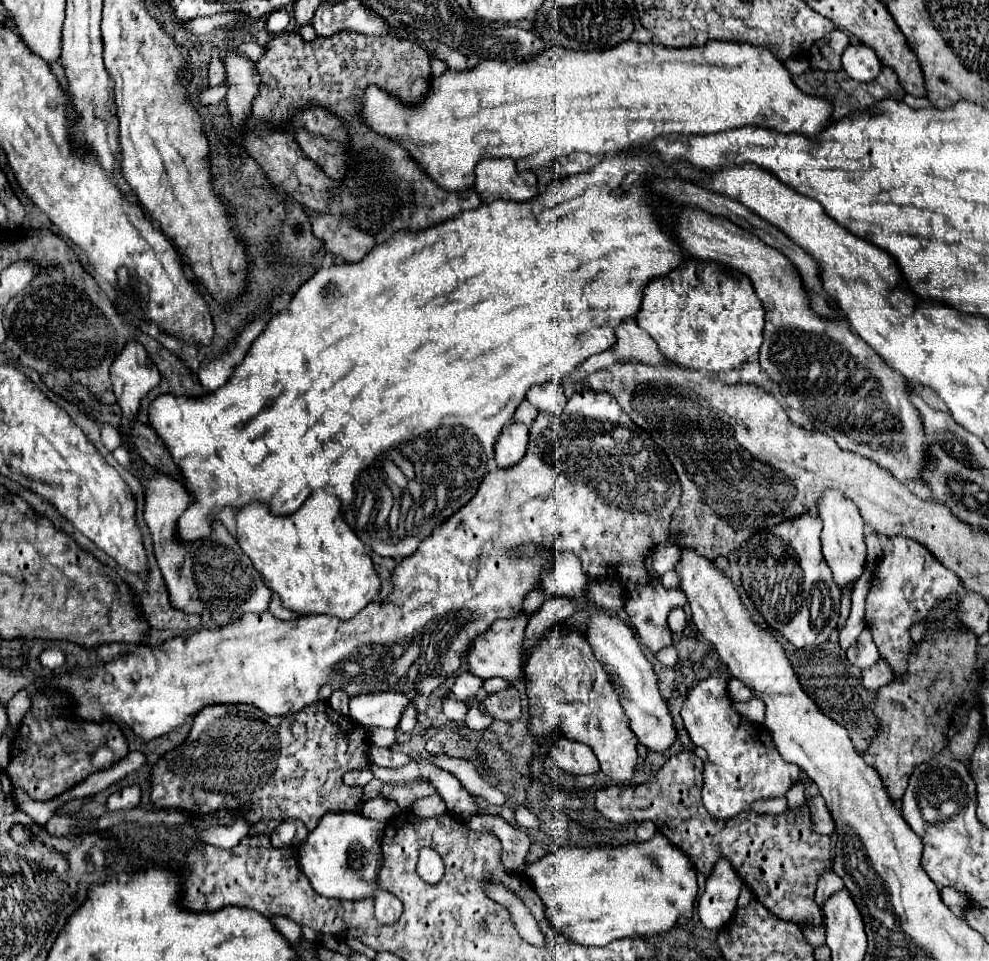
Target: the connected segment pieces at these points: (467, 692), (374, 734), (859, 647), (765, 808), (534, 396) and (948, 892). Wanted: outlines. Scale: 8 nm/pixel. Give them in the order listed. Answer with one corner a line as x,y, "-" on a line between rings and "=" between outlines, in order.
461,673
461,675
455,677
455,683
453,683
451,691
459,701
469,701
471,697
477,695
481,685
483,685
483,679
475,677
471,673
=
371,727
369,731
371,731
371,743
375,743
375,745
379,745
379,747
387,747
387,749
389,749
389,747
395,745
395,741
397,741
395,731
391,731
391,729
=
867,627
861,631
857,643
847,649
847,659
849,659
853,665
861,667
861,669
871,667
871,665
879,659
877,645
875,645
875,641
873,641
873,637
871,637
871,631
869,631
=
759,799
759,803
751,805
751,811
759,815
777,815
785,811
785,799
=
549,381
545,385
535,385
527,391
527,401
535,405
539,411
549,411
553,415
561,415
567,403
561,383
=
945,887
945,889
941,889
941,897
943,897
943,901
945,901
947,907
951,907
951,909
959,909
961,913
963,913
963,909
969,909
969,907
971,907
969,897
963,895
963,893
959,893
959,891
955,891
953,887

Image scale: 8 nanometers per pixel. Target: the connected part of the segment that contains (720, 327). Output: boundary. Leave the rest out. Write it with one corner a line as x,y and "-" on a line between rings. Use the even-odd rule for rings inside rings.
687,259
669,275
655,277
643,289
643,301
635,315
637,325
651,335
659,351
675,365
723,373
737,369
763,341
763,305
745,275
723,271
721,265

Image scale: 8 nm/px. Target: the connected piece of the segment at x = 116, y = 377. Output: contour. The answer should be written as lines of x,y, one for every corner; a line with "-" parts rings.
131,339
111,365
111,383
117,403
123,409
123,429
129,429
129,421
137,415
141,399
159,385
159,371
149,359
145,347

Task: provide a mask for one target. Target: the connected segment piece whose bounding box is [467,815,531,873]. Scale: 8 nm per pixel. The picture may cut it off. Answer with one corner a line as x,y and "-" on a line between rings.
475,815
473,819
467,821
467,825
473,831
489,831
501,841
501,863
507,873
521,873
525,865
525,857
529,853
531,839
529,835
519,829
509,825
503,817
499,815

